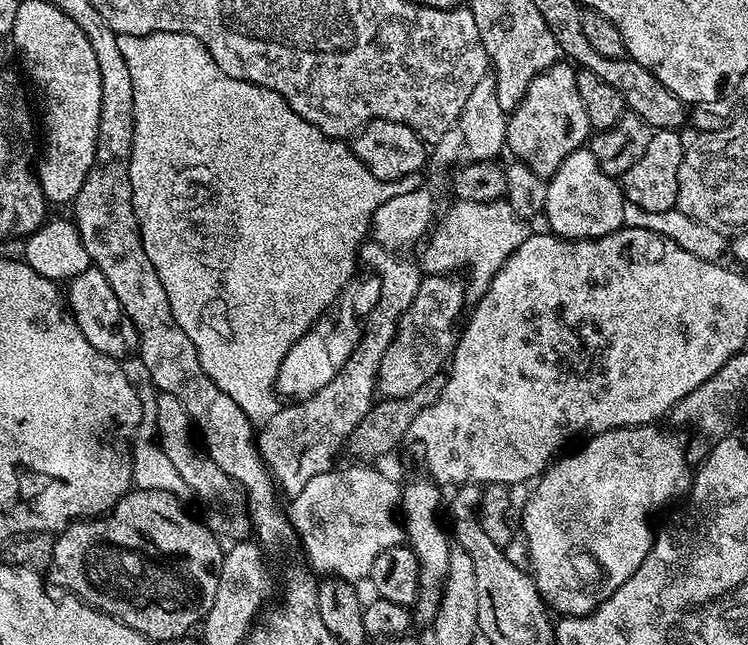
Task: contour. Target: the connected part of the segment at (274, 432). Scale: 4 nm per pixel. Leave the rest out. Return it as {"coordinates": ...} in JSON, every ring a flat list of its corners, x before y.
{"coordinates":[[373,314,363,317,356,349,350,354,350,358,346,358,346,366,342,366,342,370,338,370,338,374,334,374,334,378,326,382,326,386,322,386,318,394,305,400,285,403,288,404,285,408,277,407,272,415,263,421,264,429,261,432,259,429,258,432,260,457,263,458,266,467,271,469,273,476,279,478,283,483,284,480,288,483,289,493,294,494,302,490,302,486,306,486,306,482,310,482,314,474,329,472,334,467,340,448,342,452,348,443,348,436,362,421,362,418,366,417,367,411,372,408,374,397,377,395,376,374,386,350,390,350,390,342,396,337,396,329,400,327,399,315,380,315]]}

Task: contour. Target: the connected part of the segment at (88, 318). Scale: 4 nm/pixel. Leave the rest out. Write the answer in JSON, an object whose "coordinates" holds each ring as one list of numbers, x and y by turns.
{"coordinates":[[90,267,67,281,66,299,72,316,78,322,78,330,82,330,86,342,90,342,94,350,118,361,125,359,124,351,137,351,136,328,128,321,128,315,122,310,122,302,118,302,114,290,110,290,110,282,106,282,106,278,98,269]]}

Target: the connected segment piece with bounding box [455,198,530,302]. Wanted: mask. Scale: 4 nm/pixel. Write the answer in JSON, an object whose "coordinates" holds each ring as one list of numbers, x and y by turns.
{"coordinates":[[457,199,456,203,456,244,460,244,460,252,468,256,468,240,472,240,472,266,466,271,466,296,469,301,480,300,486,294,496,271,508,261,510,254,522,246,529,236,525,221,514,210,510,210,507,199,484,203]]}

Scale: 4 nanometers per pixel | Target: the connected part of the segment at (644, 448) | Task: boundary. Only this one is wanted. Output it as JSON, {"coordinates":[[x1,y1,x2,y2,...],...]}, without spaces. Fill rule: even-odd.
{"coordinates":[[660,426,612,428,608,432,589,435,577,452,553,460,531,485,532,493,524,504,518,528,524,531,524,540,528,543,536,588,549,609,557,608,564,616,595,612,601,600,614,594,614,590,642,566,646,554,652,549,652,515,663,504,670,503,675,496,683,497,691,489,694,472,684,461,683,442,674,433,656,427],[564,548,584,548,580,556,580,576,584,579,581,584,564,584,564,572,556,568,556,556,562,555]]}

